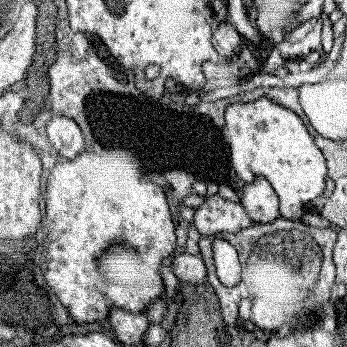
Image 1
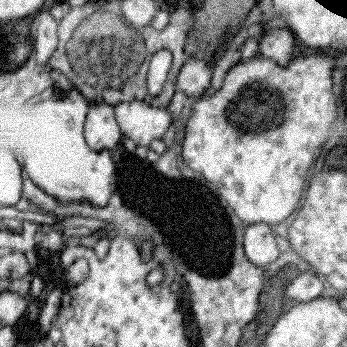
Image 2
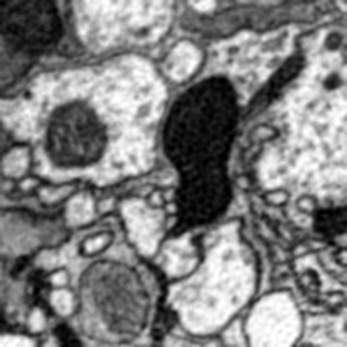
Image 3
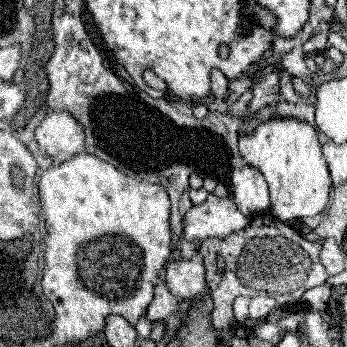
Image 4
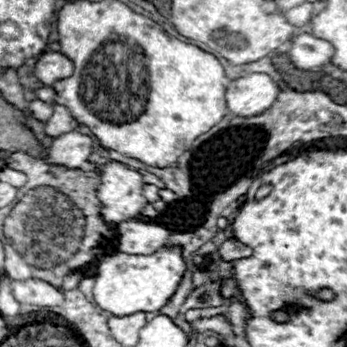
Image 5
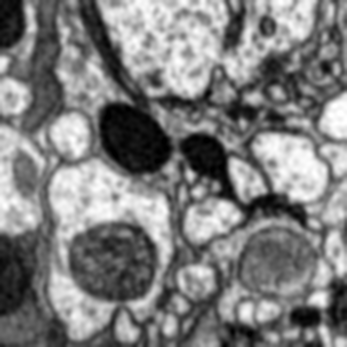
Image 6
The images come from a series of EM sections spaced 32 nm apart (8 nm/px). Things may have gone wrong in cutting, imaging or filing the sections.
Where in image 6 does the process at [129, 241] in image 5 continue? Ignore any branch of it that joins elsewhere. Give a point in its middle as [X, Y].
[247, 182]

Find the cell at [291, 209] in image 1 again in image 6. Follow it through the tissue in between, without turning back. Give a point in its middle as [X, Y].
[288, 159]

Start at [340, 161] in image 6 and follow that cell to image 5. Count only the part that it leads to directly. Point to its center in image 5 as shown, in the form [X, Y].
[125, 330]

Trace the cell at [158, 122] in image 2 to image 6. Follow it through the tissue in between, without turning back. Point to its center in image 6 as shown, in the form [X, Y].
[219, 215]

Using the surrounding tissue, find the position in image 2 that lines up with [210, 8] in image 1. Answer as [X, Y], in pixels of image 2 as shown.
[76, 310]

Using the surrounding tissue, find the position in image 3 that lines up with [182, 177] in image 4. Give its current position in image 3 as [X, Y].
[170, 178]

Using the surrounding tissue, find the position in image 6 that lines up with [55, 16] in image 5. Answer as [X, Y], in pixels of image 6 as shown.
[80, 345]

